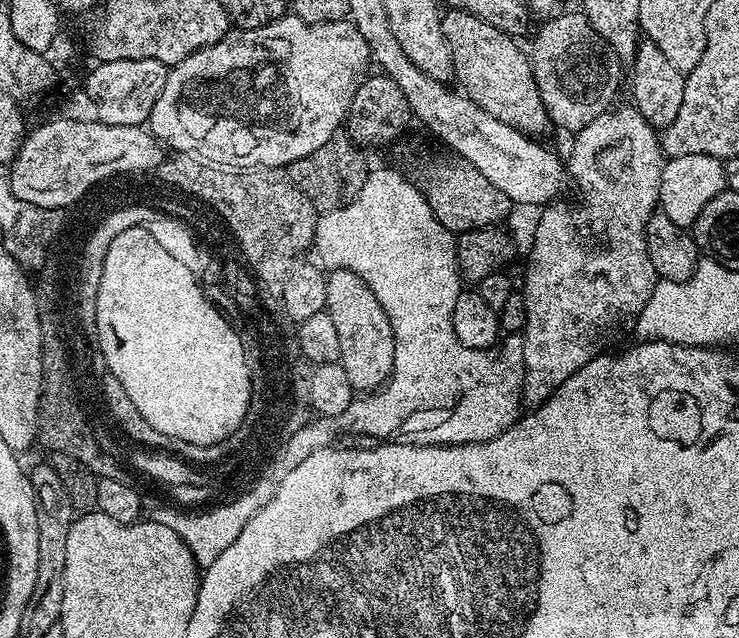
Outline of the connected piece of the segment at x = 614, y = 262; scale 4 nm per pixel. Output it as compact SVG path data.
M634 106L628 108L613 107L611 110L603 112L598 118L594 118L594 122L590 122L590 126L586 126L582 131L575 133L572 144L572 153L566 156L566 172L574 183L580 187L580 196L584 199L584 204L588 207L588 212L592 215L592 224L598 231L604 235L604 240L608 245L605 248L587 248L578 237L572 233L572 212L566 205L561 202L553 203L551 206L545 207L544 212L536 220L536 229L532 232L532 249L528 252L528 269L524 272L524 288L522 287L522 295L526 302L526 326L522 333L524 341L524 387L522 389L522 400L525 405L535 406L544 404L549 398L556 393L558 386L562 386L562 382L566 382L566 378L570 378L570 374L574 374L582 366L586 366L586 362L590 362L594 357L607 353L611 344L616 344L623 338L627 332L631 333L636 327L636 320L640 317L640 311L646 306L646 302L652 296L652 291L658 279L654 270L654 262L650 262L650 254L646 246L646 226L650 222L652 213L657 211L660 203L659 184L662 178L663 168L666 157L662 151L662 140L658 135L657 129L650 126L650 122L646 122L646 118L642 118L640 111Z

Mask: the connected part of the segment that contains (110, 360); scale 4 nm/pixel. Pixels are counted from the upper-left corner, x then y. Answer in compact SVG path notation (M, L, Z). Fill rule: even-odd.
M131 228L114 242L110 242L110 250L106 250L106 258L102 262L102 278L98 282L96 291L96 341L99 350L105 358L105 366L118 382L122 382L122 390L130 394L130 402L138 406L138 414L156 431L174 439L182 439L184 442L192 442L194 446L210 446L219 444L227 436L234 434L239 424L246 418L247 407L250 406L252 392L251 370L246 363L243 344L237 329L230 323L229 317L224 315L207 299L201 283L197 280L197 273L191 272L182 266L181 262L161 247L161 243L154 239L153 235L146 232L144 228Z

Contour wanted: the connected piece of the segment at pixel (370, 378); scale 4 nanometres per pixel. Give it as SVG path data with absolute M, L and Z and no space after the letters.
M344 268L329 271L326 276L326 311L334 321L340 358L338 363L346 370L346 378L350 378L350 386L360 394L375 392L377 388L388 383L388 375L394 366L394 342L390 318L386 318L386 310L382 310L382 302L374 298L370 286L358 278L356 272L348 272Z

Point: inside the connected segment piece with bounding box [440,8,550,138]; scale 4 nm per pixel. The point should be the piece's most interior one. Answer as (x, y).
(492, 70)

